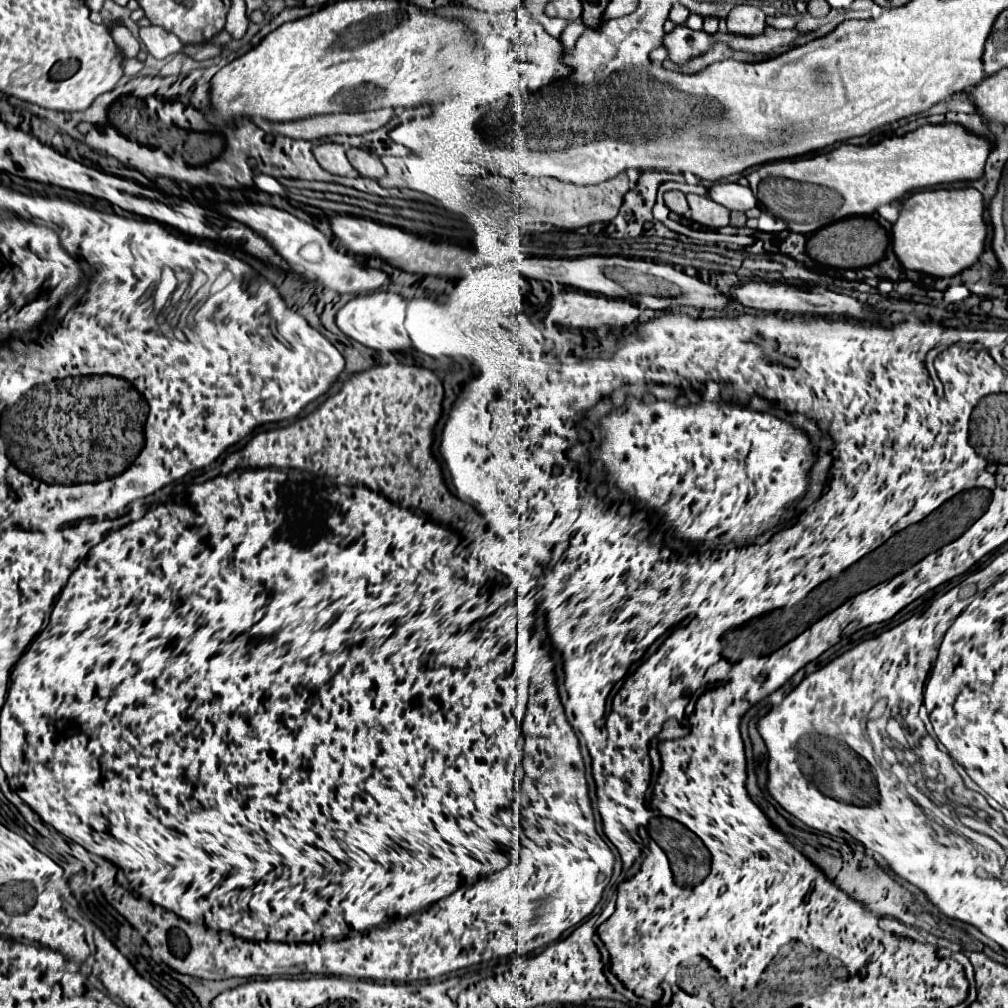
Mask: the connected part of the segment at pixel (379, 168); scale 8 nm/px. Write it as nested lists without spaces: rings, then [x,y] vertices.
[[[347,147],[347,157],[349,163],[359,171],[361,177],[367,179],[381,179],[385,175],[385,167],[379,161],[377,155],[371,155],[365,149],[357,149],[357,147]]]

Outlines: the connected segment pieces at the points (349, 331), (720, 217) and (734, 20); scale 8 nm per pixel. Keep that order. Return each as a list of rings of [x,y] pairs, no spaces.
[[[377,291],[371,295],[359,295],[351,299],[347,305],[343,305],[337,311],[337,327],[351,339],[359,341],[361,345],[375,349],[375,351],[407,351],[411,349],[409,335],[405,331],[403,319],[405,319],[407,301],[391,291]]]
[[[687,195],[689,207],[691,207],[691,221],[711,227],[711,229],[721,229],[729,225],[729,211],[711,201],[709,197],[701,197],[701,195]]]
[[[735,5],[727,15],[727,31],[733,35],[761,35],[765,31],[765,13],[755,5]]]

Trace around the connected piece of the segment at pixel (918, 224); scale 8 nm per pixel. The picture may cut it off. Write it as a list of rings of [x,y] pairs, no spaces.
[[[925,189],[919,193],[913,193],[907,197],[901,205],[899,219],[893,223],[893,253],[901,261],[905,269],[919,271],[934,278],[953,277],[961,273],[963,269],[977,263],[977,259],[983,253],[987,227],[983,221],[983,197],[977,193],[977,189]]]

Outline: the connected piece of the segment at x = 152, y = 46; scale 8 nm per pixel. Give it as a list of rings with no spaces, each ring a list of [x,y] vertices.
[[[153,25],[141,27],[139,39],[145,45],[147,53],[153,55],[155,59],[165,59],[169,55],[175,55],[175,53],[183,51],[183,47],[185,47],[177,37],[173,37],[173,33],[165,31],[161,27],[153,27]]]

